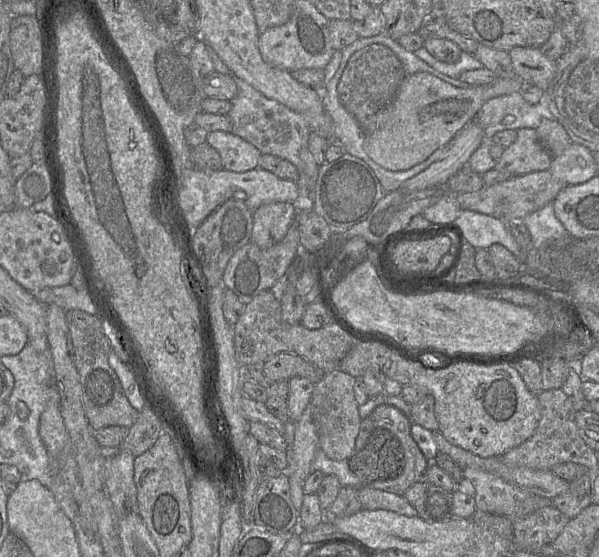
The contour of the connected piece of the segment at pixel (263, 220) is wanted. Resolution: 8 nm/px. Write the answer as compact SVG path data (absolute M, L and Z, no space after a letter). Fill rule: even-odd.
M293 203L263 204L252 212L251 242L260 248L269 248L283 240L295 220L297 210Z

